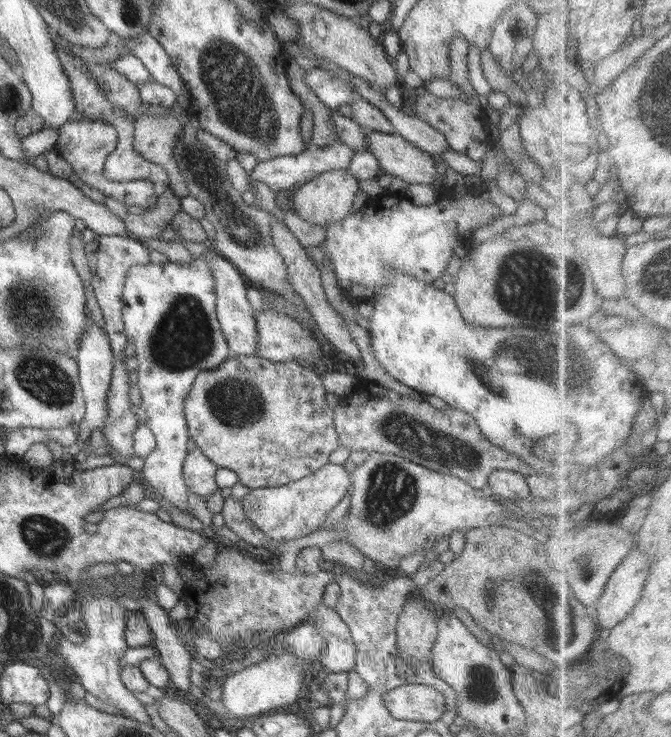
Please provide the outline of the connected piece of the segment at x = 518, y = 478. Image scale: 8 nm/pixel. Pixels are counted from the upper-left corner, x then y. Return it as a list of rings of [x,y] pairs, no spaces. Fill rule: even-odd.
[[[494,470],[489,475],[487,490],[507,503],[516,499],[529,499],[532,494],[525,478],[526,476],[512,470]]]

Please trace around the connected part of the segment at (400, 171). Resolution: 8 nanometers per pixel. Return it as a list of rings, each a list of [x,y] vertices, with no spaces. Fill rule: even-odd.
[[[366,130],[369,151],[378,159],[386,175],[394,175],[408,184],[433,185],[438,178],[436,160],[397,134]]]

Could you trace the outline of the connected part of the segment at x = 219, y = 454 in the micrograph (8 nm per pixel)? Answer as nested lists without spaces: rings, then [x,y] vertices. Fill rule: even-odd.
[[[258,356],[230,357],[222,362],[216,369],[203,371],[198,374],[189,396],[185,399],[184,413],[186,413],[186,425],[188,425],[188,436],[194,440],[195,445],[202,453],[219,468],[232,470],[239,482],[254,488],[283,487],[286,483],[300,481],[302,478],[317,472],[330,462],[330,455],[339,448],[338,431],[334,427],[334,408],[328,406],[326,396],[328,392],[321,382],[321,372],[311,369],[309,366],[301,366],[298,362],[271,362],[266,358]]]

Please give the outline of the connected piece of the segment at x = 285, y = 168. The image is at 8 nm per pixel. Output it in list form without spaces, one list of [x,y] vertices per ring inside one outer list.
[[[332,142],[324,147],[316,147],[312,149],[304,149],[302,153],[290,156],[278,156],[270,158],[270,160],[260,161],[249,173],[254,178],[254,184],[259,180],[267,184],[273,192],[286,191],[298,184],[304,184],[310,179],[320,175],[320,173],[329,170],[347,169],[355,151],[346,144],[340,142]]]

